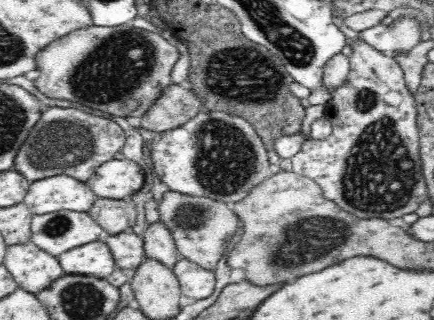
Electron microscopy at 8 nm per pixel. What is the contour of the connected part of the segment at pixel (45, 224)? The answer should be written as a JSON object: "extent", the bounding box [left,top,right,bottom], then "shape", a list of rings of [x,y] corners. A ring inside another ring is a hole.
{"extent":[31,210,105,257],"shape":[[[58,210],[44,215],[33,214],[31,224],[31,240],[54,257],[105,236],[96,220],[84,211]]]}

